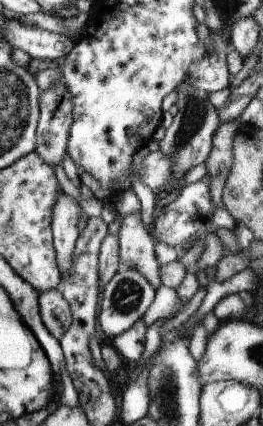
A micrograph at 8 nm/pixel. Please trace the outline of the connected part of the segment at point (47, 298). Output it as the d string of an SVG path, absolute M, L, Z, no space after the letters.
M59 288L38 295L41 319L49 333L58 340L71 327L72 313L69 302Z

